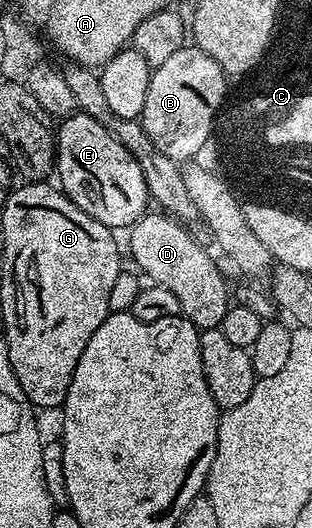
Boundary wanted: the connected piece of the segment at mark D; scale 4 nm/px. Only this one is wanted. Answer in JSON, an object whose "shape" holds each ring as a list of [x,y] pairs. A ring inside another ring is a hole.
{"shape":[[[146,213],[128,228],[127,255],[145,270],[144,278],[150,284],[169,290],[179,297],[179,309],[198,329],[220,328],[223,317],[231,305],[231,287],[225,284],[225,275],[217,263],[184,231],[180,222],[166,214]]]}

